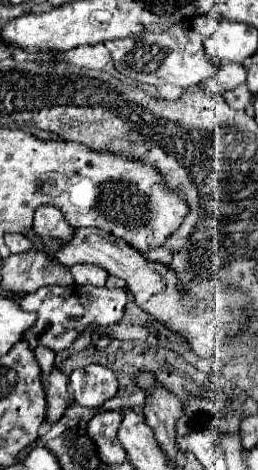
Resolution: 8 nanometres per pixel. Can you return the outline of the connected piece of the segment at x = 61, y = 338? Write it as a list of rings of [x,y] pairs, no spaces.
[[[42,287],[30,295],[22,295],[18,299],[20,309],[36,313],[36,323],[26,329],[24,341],[28,341],[30,349],[36,347],[48,347],[54,353],[60,353],[68,349],[78,335],[92,325],[92,329],[106,329],[114,323],[118,323],[124,315],[124,307],[128,303],[126,289],[106,289],[106,287]]]

